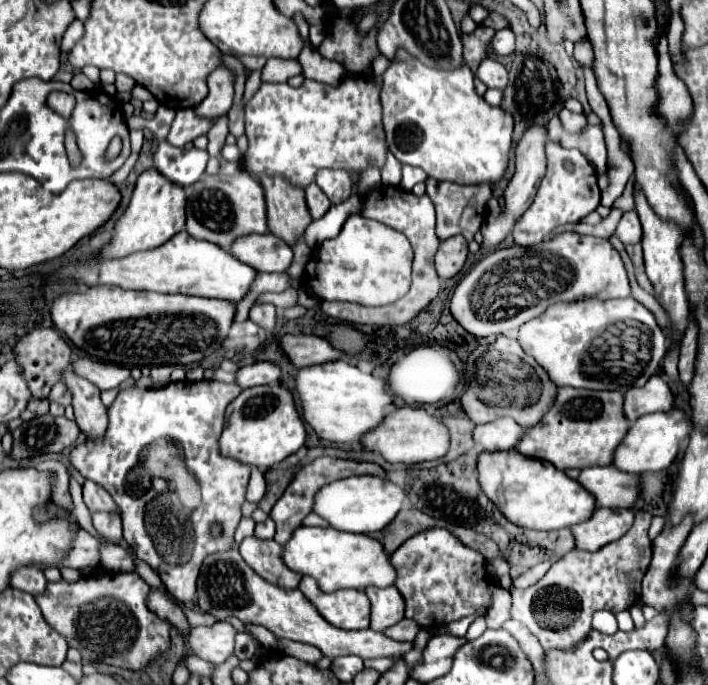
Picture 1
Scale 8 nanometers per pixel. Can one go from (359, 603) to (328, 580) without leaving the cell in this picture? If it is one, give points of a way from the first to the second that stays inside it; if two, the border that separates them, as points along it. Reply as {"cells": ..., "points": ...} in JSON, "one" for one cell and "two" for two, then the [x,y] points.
{"cells":"two","points":[[303,575],[312,576],[315,580],[317,580],[318,587],[323,592],[326,593],[331,593],[342,589],[355,589],[365,591]]}

